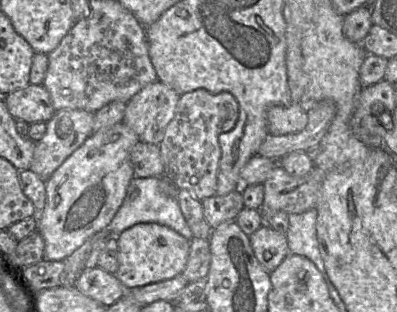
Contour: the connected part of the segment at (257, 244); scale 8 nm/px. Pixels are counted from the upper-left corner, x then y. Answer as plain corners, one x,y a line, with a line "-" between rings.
265,223
249,236
249,240
256,259
268,273
290,254
286,234

